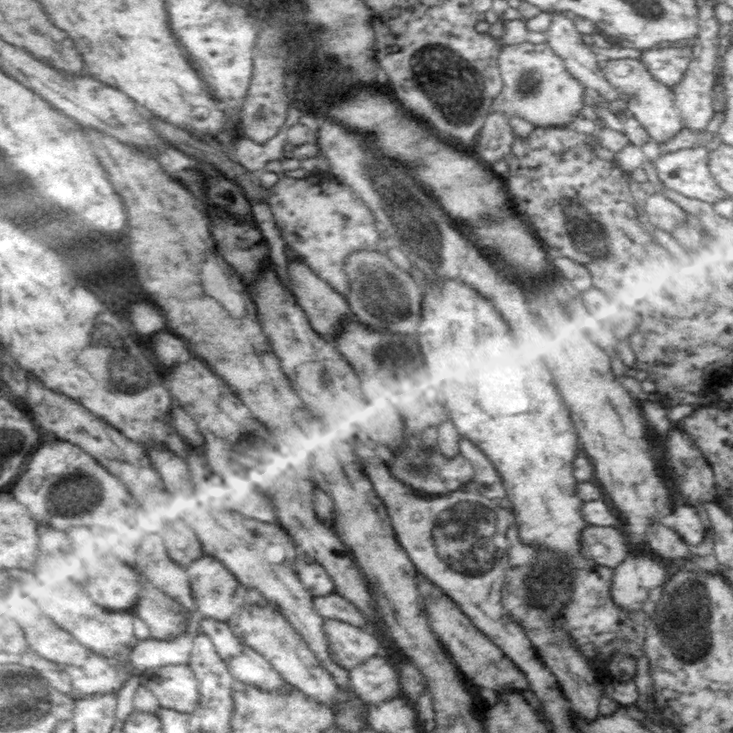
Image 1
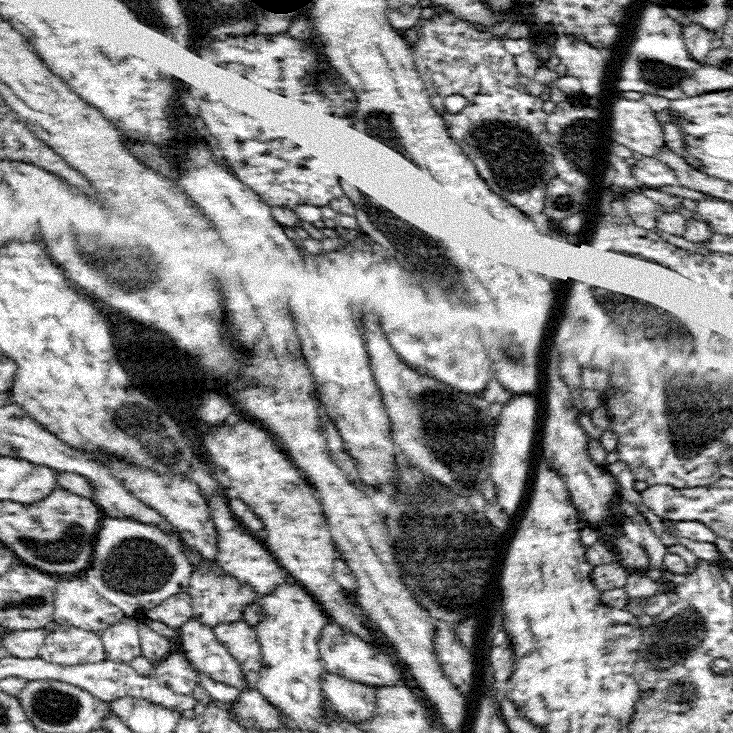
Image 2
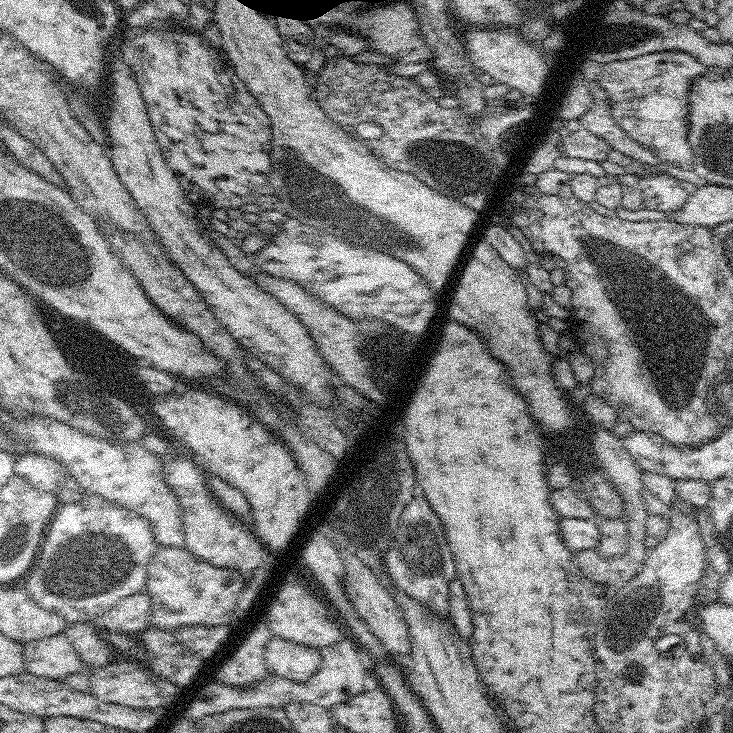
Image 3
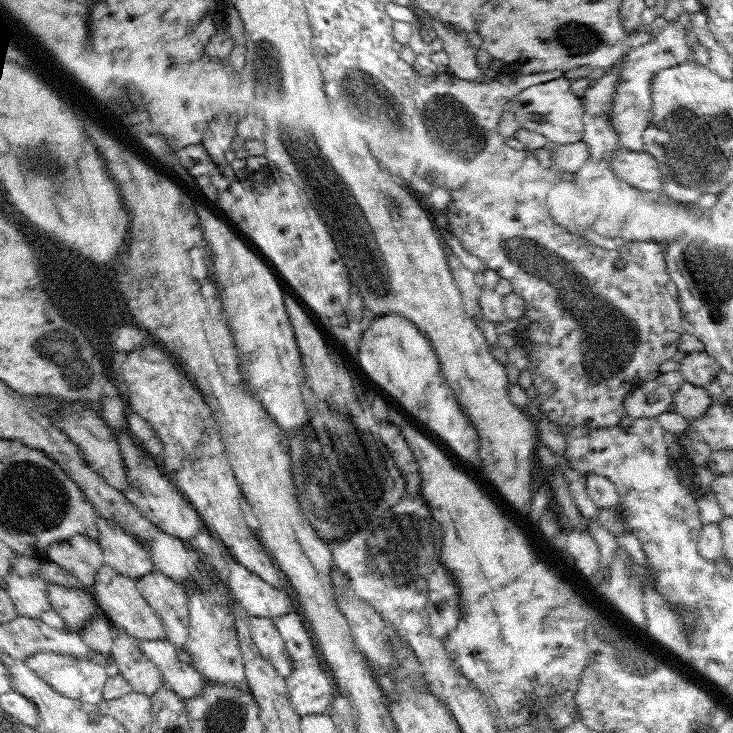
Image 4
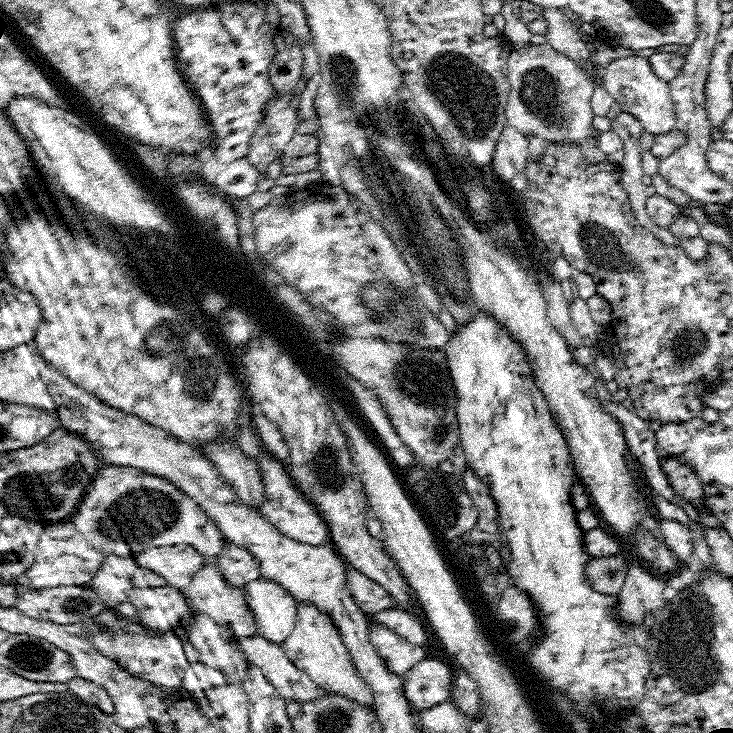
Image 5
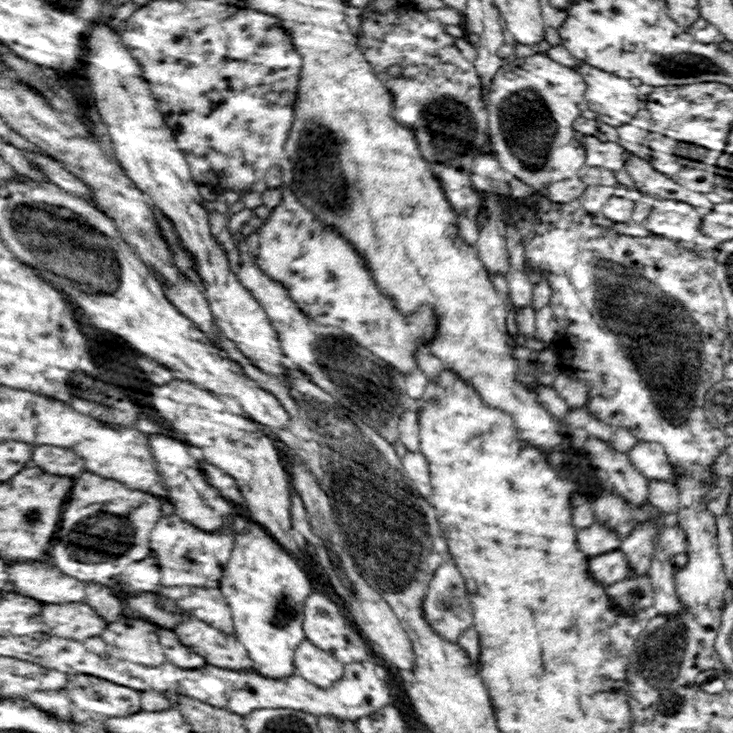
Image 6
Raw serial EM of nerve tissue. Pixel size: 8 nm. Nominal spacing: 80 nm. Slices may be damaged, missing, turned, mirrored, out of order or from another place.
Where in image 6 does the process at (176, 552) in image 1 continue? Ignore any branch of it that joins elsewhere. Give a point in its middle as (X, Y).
(189, 557)

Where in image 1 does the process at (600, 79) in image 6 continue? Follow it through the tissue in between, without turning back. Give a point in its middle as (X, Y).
(651, 103)

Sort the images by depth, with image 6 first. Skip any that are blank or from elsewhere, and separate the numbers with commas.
6, 3, 2, 4, 5, 1

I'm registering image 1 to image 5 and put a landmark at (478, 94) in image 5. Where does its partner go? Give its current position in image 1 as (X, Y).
(465, 91)

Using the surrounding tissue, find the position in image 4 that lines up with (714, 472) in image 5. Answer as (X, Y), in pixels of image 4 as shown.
(626, 481)

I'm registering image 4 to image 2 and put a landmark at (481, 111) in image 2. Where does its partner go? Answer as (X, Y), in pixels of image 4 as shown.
(355, 70)

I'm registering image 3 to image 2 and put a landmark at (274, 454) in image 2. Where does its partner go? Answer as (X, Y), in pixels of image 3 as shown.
(236, 420)

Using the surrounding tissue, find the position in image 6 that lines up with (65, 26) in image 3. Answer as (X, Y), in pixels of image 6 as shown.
(46, 28)

